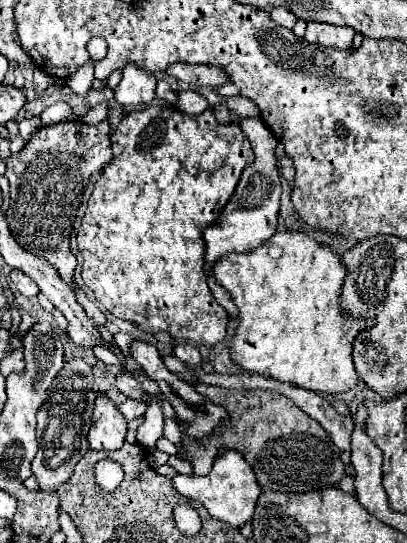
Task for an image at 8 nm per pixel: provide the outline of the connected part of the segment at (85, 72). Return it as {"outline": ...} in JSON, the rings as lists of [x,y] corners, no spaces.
{"outline":[[[87,62],[87,64],[83,64],[75,74],[71,74],[69,78],[67,78],[67,84],[69,84],[69,88],[75,92],[75,94],[79,94],[79,96],[85,96],[89,90],[91,90],[91,84],[93,84],[93,62]]]}

